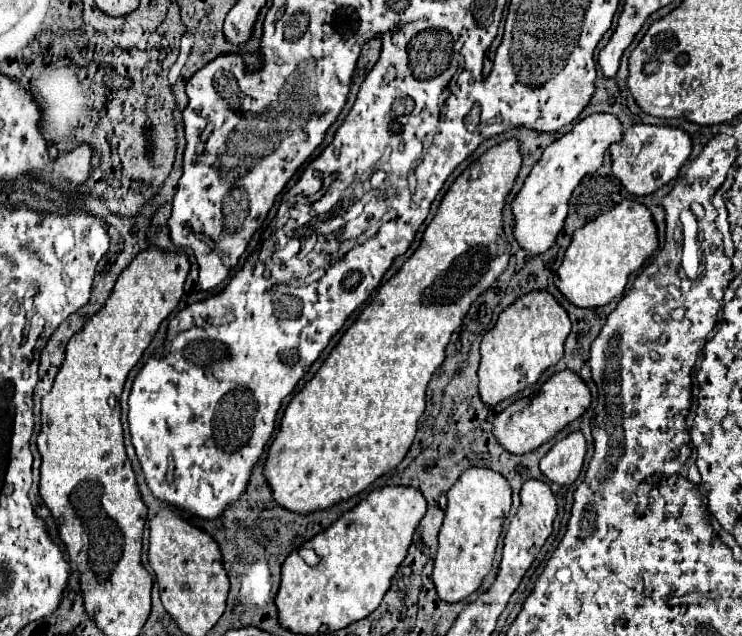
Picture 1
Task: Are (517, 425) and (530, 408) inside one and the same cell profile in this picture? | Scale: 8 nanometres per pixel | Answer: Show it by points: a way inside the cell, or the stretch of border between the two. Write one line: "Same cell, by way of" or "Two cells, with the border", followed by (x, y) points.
Same cell, by way of (524, 417)

